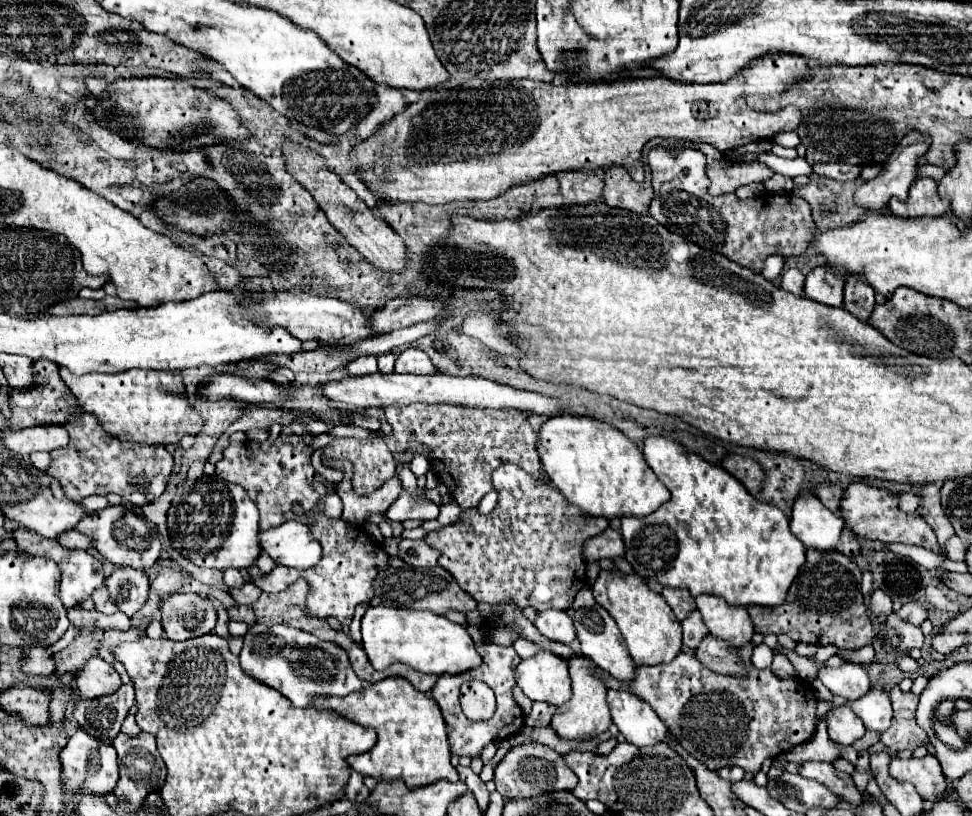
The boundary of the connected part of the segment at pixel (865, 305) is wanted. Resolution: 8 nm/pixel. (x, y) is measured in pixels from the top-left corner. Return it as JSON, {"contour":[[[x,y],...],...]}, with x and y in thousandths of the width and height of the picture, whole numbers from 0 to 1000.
{"contour":[[[872,339],[868,349],[868,379],[885,393],[893,393],[899,379],[899,354],[887,339]]]}

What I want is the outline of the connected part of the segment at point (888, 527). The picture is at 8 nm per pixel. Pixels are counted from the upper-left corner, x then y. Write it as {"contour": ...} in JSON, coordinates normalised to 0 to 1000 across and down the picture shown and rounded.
{"contour":[[[874,592],[866,612],[868,614],[866,614],[864,634],[881,653],[881,658],[895,661],[895,663],[926,663],[932,668],[944,668],[961,678],[969,678],[957,643],[947,631],[932,631],[926,626],[922,604],[916,604],[912,599],[901,599],[889,592]]]}

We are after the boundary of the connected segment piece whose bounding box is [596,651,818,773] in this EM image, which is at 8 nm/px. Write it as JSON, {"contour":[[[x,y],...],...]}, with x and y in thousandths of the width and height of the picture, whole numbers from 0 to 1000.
{"contour":[[[702,798],[689,813],[656,817],[650,837],[638,837],[619,820],[613,825],[628,844],[646,844],[671,864],[700,913],[728,942],[761,938],[765,945],[780,947],[788,930],[796,930],[837,901],[842,859],[831,837],[825,842],[825,835],[800,832],[792,820],[778,820],[776,815],[770,820],[772,827],[765,832],[739,827],[724,817],[714,800]]]}

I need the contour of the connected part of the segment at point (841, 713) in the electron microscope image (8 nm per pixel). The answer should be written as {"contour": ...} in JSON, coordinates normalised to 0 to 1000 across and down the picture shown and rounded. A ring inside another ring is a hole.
{"contour":[[[872,864],[858,866],[852,874],[850,893],[852,893],[854,906],[864,913],[877,913],[881,906],[885,906],[891,898],[887,881]]]}

